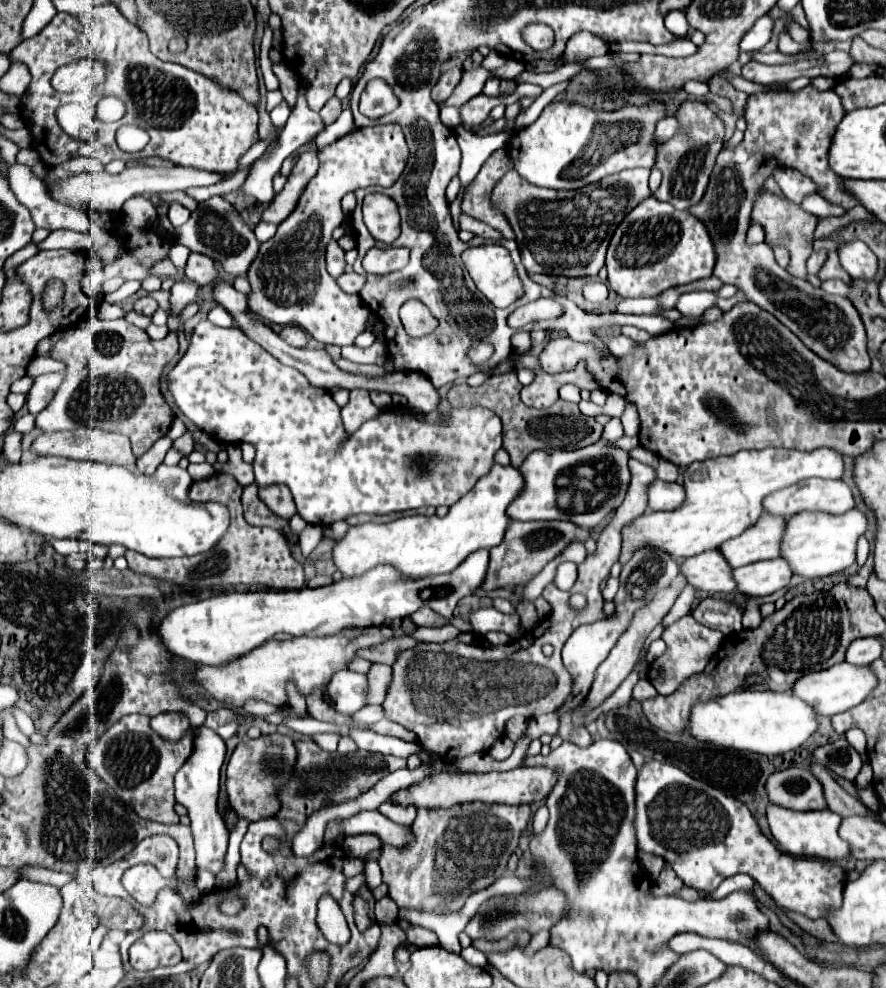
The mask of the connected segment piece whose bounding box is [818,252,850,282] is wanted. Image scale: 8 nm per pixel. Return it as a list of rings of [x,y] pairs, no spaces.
[[[830,252],[830,254],[828,254],[828,260],[826,260],[826,264],[822,266],[822,270],[818,272],[818,276],[820,276],[820,280],[840,278],[840,280],[844,280],[844,282],[848,282],[848,278],[850,278],[850,276],[844,272],[844,268],[840,266],[836,252]]]

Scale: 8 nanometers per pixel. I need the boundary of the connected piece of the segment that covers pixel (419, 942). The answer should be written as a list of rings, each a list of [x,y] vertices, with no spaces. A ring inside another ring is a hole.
[[[416,926],[416,928],[410,928],[410,930],[406,930],[406,934],[408,934],[408,940],[412,942],[412,944],[416,944],[416,946],[432,946],[432,932],[430,930],[424,930],[424,928],[420,928],[420,926]]]

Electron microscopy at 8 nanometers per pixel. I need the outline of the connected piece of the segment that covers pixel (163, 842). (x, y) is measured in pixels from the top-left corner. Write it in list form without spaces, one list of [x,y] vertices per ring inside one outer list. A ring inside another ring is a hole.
[[[150,836],[150,862],[164,878],[170,878],[178,864],[178,846],[170,836]]]

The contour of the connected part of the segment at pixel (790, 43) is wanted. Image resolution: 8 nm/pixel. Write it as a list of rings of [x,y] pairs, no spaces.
[[[782,34],[780,36],[780,40],[778,40],[778,50],[782,50],[784,54],[796,54],[796,52],[800,52],[800,50],[808,50],[810,48],[810,44],[808,42],[794,42],[792,38],[790,38],[790,34]]]

